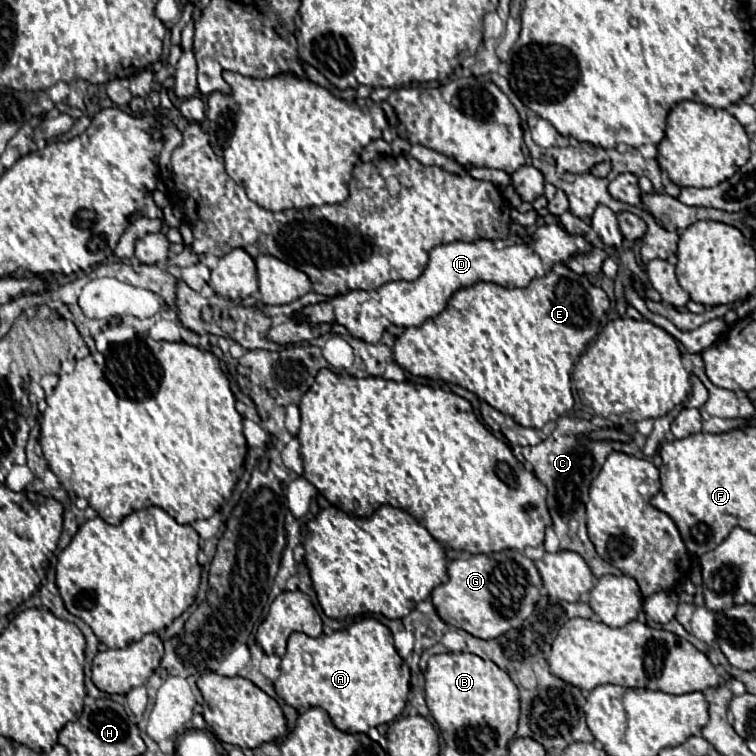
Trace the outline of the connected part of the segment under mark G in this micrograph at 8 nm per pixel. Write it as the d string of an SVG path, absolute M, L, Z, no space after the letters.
M502 550L502 554L476 554L466 560L448 564L448 582L432 590L430 598L440 618L476 638L498 638L510 628L518 628L532 612L540 598L542 580L530 558L518 550Z

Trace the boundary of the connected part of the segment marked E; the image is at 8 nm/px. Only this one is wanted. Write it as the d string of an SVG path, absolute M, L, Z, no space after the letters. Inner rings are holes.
M556 264L546 276L542 278L534 278L526 288L504 288L492 282L476 282L474 286L468 288L460 288L452 294L452 298L448 300L446 308L438 316L430 318L421 326L406 328L394 342L394 360L408 370L414 376L424 376L424 378L440 378L444 382L450 384L458 384L470 392L474 392L478 398L483 402L488 402L492 408L510 414L518 424L528 426L528 428L542 428L546 422L558 420L560 416L564 416L572 406L574 406L574 398L572 398L572 386L570 386L570 372L572 366L576 364L576 360L580 358L580 352L588 346L588 342L598 334L600 330L600 320L606 314L610 306L610 300L606 296L606 292L594 284L590 284L590 280L586 276L578 276L574 274L570 268L566 268L564 264Z

